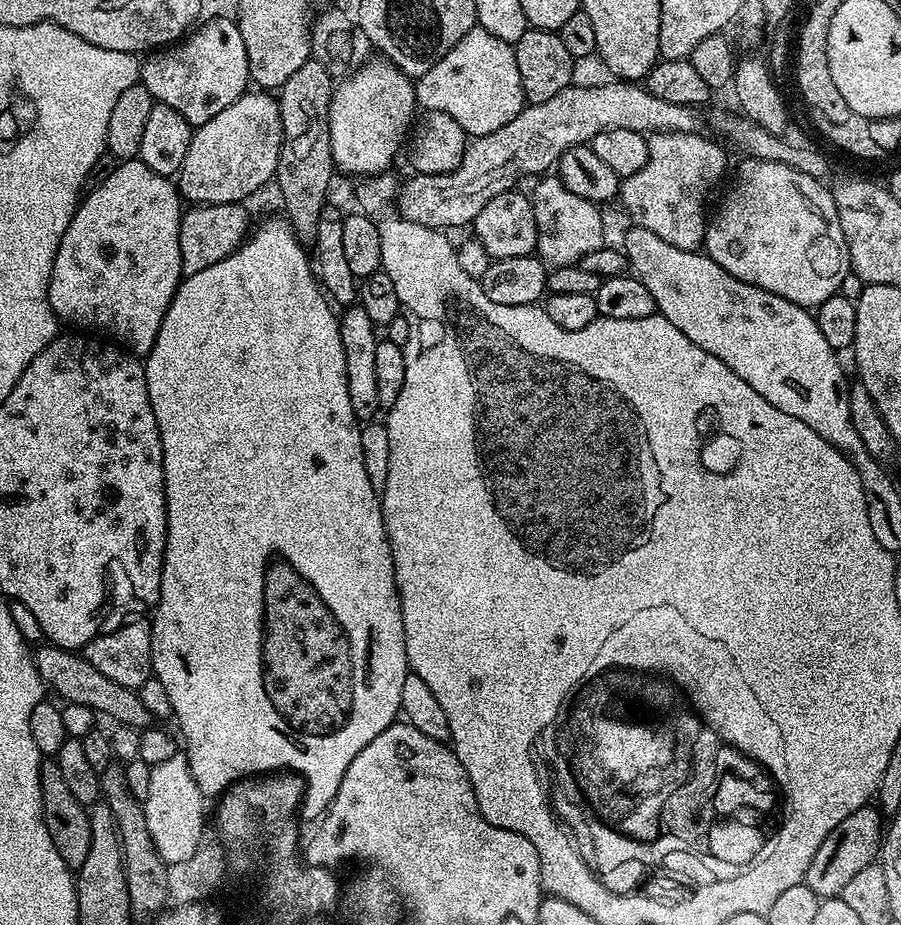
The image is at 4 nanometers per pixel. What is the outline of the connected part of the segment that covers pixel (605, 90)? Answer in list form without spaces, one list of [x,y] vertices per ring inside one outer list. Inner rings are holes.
[[[611,82],[612,84],[596,84],[593,88],[576,88],[569,86],[562,89],[547,102],[528,104],[513,118],[506,122],[502,130],[494,130],[494,134],[477,136],[467,145],[461,162],[457,168],[442,174],[412,174],[408,181],[403,181],[394,201],[399,215],[418,226],[430,226],[441,230],[460,228],[463,224],[471,225],[476,215],[490,202],[490,198],[498,198],[498,194],[515,189],[523,176],[539,177],[547,173],[548,168],[559,161],[566,150],[579,144],[588,144],[594,134],[602,134],[602,130],[634,130],[651,134],[653,132],[694,132],[701,126],[697,109],[686,106],[674,106],[674,102],[662,102],[662,98],[654,98],[647,87],[636,82]]]

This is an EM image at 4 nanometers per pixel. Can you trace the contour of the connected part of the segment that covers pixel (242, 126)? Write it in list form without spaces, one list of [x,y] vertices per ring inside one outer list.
[[[248,90],[243,96],[240,96],[234,102],[230,102],[230,106],[226,106],[226,110],[221,110],[219,114],[214,114],[214,118],[210,118],[210,122],[199,125],[193,131],[192,141],[190,142],[190,150],[186,150],[186,158],[182,162],[178,173],[178,191],[189,205],[199,206],[202,204],[239,204],[247,201],[247,196],[252,196],[264,183],[271,181],[276,175],[276,167],[278,166],[278,154],[280,153],[280,143],[282,142],[282,118],[280,117],[280,101],[275,95],[269,94],[264,90]]]

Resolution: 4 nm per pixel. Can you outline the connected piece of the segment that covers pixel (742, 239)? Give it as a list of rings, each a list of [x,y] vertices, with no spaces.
[[[745,159],[743,163],[724,205],[713,220],[711,217],[707,221],[703,251],[734,278],[778,294],[778,298],[786,298],[800,308],[815,310],[826,298],[837,295],[843,289],[840,287],[844,279],[850,276],[848,247],[832,193],[827,187],[823,188],[821,181],[782,162]]]

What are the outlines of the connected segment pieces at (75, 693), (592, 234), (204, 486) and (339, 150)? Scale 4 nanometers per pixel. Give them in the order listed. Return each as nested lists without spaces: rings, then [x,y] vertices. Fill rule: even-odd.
[[[55,646],[40,647],[44,648],[38,649],[37,652],[35,649],[34,652],[36,675],[41,676],[45,685],[51,691],[53,688],[62,699],[69,700],[72,704],[81,704],[84,708],[93,708],[94,711],[109,716],[110,719],[116,720],[112,722],[125,728],[143,730],[153,727],[154,721],[150,710],[146,710],[137,689],[118,686],[118,682],[94,670],[94,666],[90,666],[90,662],[75,651]]]
[[[556,174],[545,175],[533,184],[536,185],[530,191],[530,199],[536,223],[535,255],[549,269],[579,264],[586,254],[605,247],[604,220],[600,217],[601,209],[597,205],[591,204],[586,198],[578,198],[578,194],[570,194]]]
[[[287,219],[264,220],[255,225],[250,238],[245,239],[236,251],[230,253],[222,262],[214,262],[214,266],[206,266],[206,270],[198,270],[198,274],[184,276],[174,298],[162,318],[162,326],[158,330],[158,338],[149,350],[143,361],[146,374],[146,390],[150,394],[150,406],[154,410],[156,425],[160,431],[162,442],[162,458],[164,459],[164,497],[166,498],[166,514],[168,515],[168,529],[164,543],[164,569],[160,579],[160,600],[154,606],[150,616],[152,629],[152,675],[162,682],[166,695],[170,697],[170,706],[174,724],[180,727],[179,739],[182,741],[183,751],[189,764],[190,774],[197,783],[198,790],[206,798],[219,797],[228,791],[228,788],[237,781],[257,774],[268,774],[273,770],[287,770],[295,773],[304,780],[303,801],[299,806],[299,815],[313,822],[319,821],[327,812],[330,802],[334,802],[334,794],[338,794],[338,786],[354,758],[367,744],[374,742],[382,730],[397,723],[401,715],[402,682],[410,675],[408,659],[406,658],[406,638],[402,626],[402,610],[400,609],[400,595],[396,593],[396,575],[394,574],[394,558],[392,547],[386,534],[384,525],[384,511],[380,509],[380,496],[370,486],[370,478],[366,475],[366,462],[362,458],[361,425],[356,419],[354,410],[350,406],[350,390],[346,386],[346,354],[342,354],[342,338],[340,337],[340,321],[333,305],[326,299],[314,271],[314,265],[306,251],[305,245],[300,243]]]
[[[369,58],[359,68],[348,72],[333,87],[332,101],[328,107],[330,126],[330,154],[337,169],[349,172],[355,178],[367,178],[387,173],[396,155],[405,147],[410,129],[418,116],[416,86],[413,77],[407,76],[397,64],[383,58]]]

